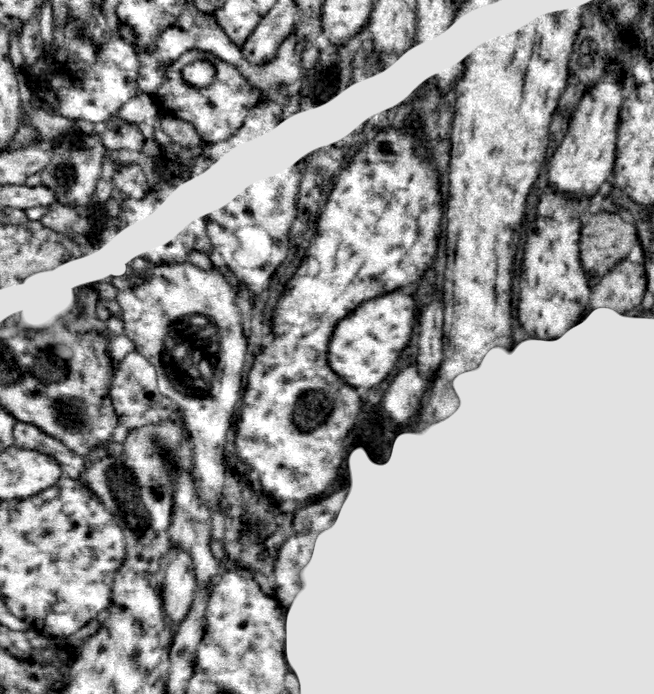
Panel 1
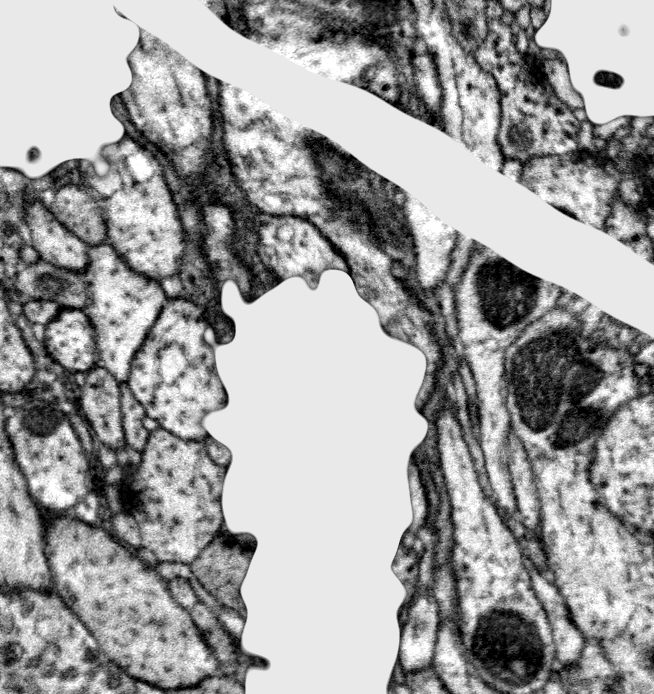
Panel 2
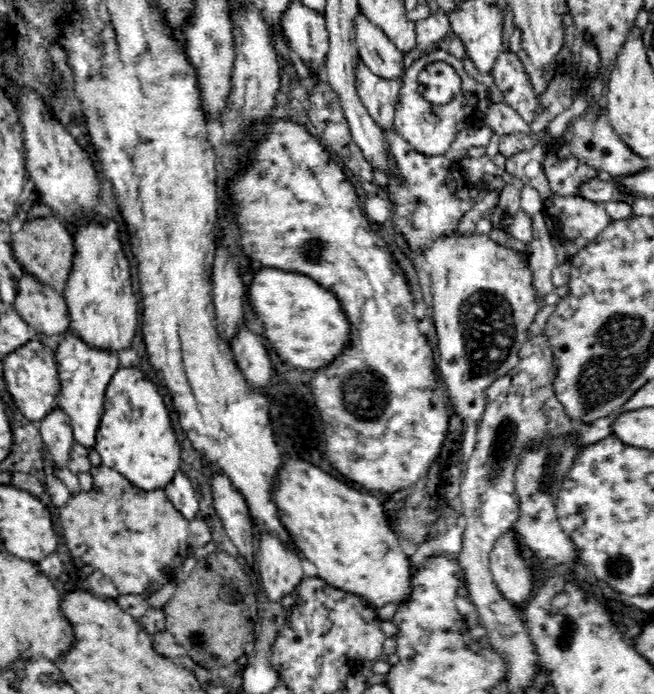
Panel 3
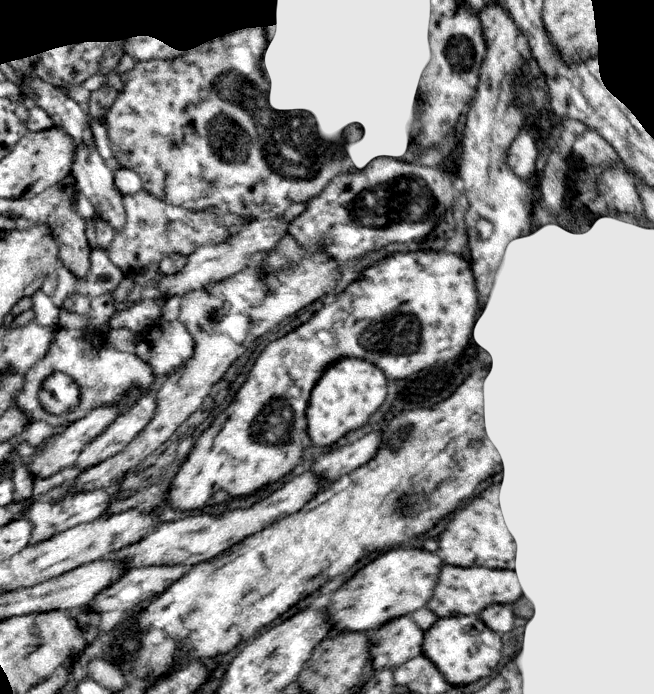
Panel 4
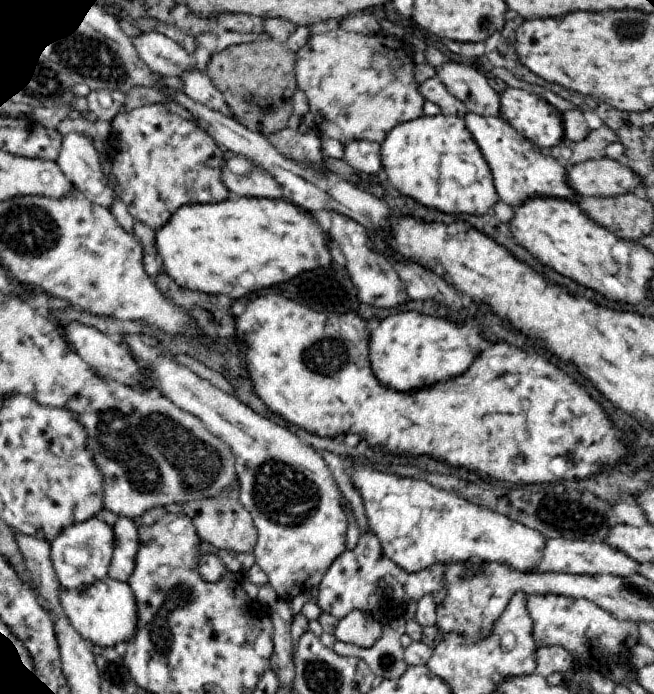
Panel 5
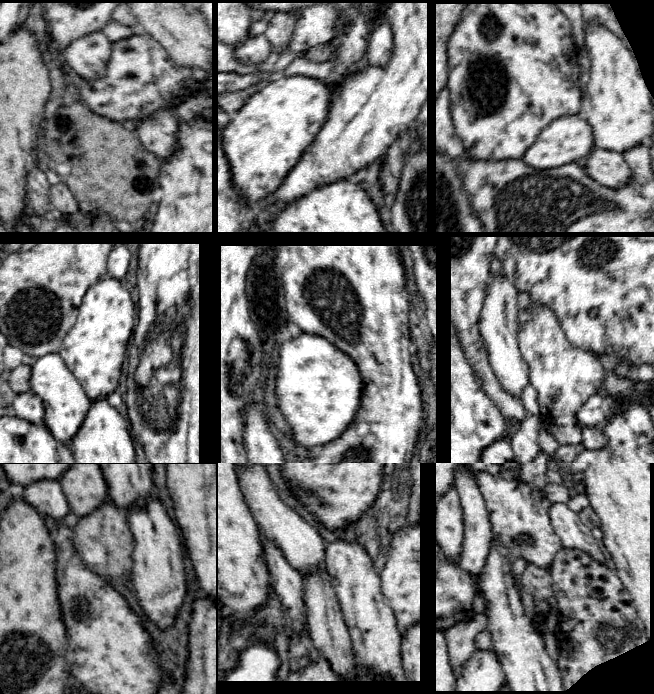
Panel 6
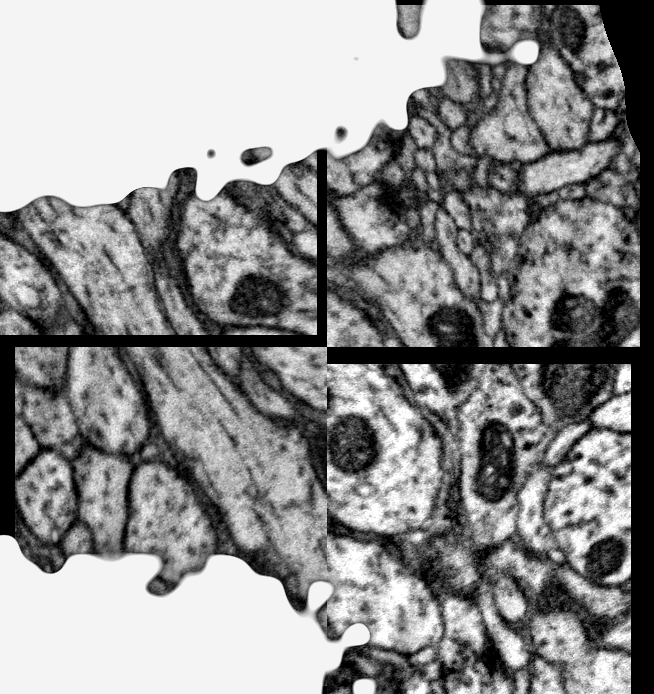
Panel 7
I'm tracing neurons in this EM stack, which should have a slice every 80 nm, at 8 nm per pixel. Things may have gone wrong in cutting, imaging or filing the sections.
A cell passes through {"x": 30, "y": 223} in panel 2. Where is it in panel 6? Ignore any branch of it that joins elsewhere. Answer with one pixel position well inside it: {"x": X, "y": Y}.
{"x": 84, "y": 485}

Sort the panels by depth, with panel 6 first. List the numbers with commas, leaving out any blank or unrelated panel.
6, 4, 7, 3, 1, 5, 2

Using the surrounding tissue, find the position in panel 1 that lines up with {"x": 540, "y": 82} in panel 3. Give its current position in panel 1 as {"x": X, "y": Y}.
{"x": 89, "y": 81}

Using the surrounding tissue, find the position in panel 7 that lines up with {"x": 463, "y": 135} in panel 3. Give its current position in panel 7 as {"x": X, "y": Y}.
{"x": 382, "y": 153}

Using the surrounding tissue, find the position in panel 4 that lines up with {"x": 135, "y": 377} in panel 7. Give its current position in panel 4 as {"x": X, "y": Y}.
{"x": 353, "y": 567}

